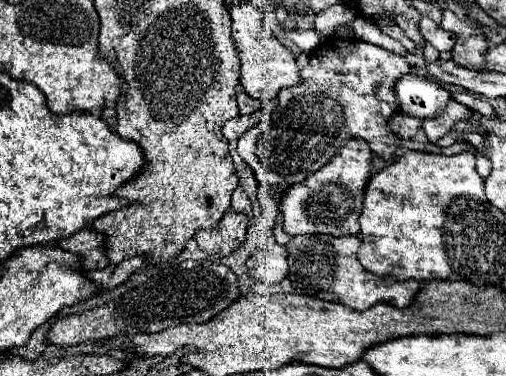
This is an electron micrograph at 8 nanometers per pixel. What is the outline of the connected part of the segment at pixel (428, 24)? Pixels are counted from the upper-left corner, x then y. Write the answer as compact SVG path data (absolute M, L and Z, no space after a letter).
M421 18L419 22L419 28L421 28L421 34L425 36L425 40L435 46L439 52L449 52L453 46L455 46L455 34L453 32L447 32L443 30L441 26L437 26L433 20L429 18Z

